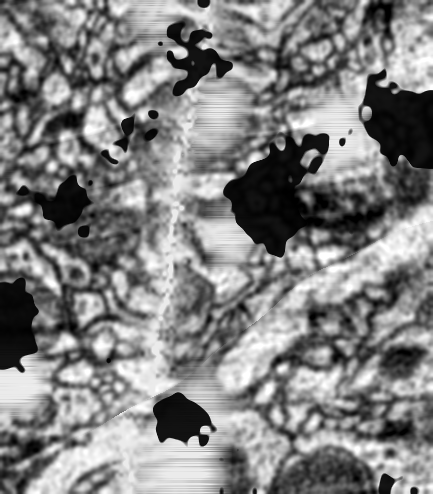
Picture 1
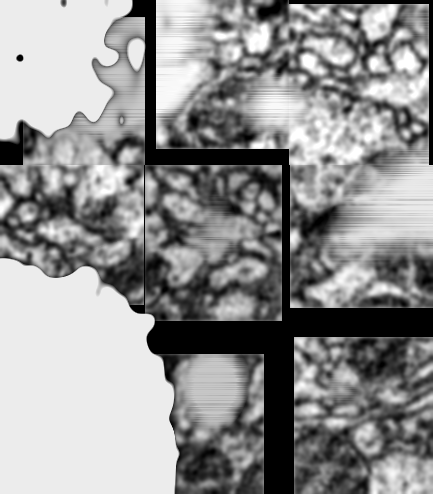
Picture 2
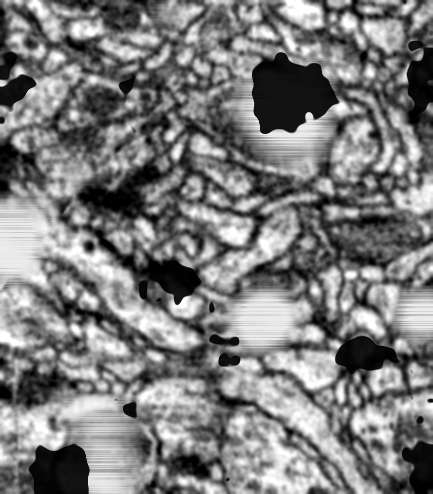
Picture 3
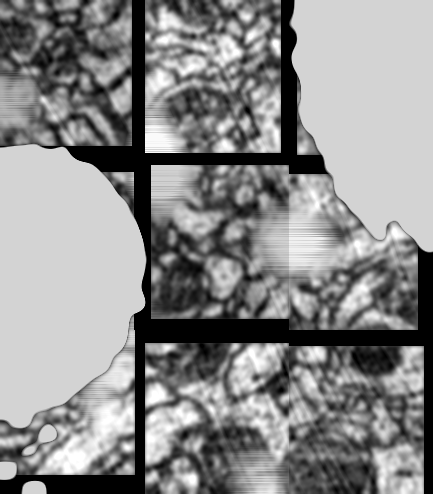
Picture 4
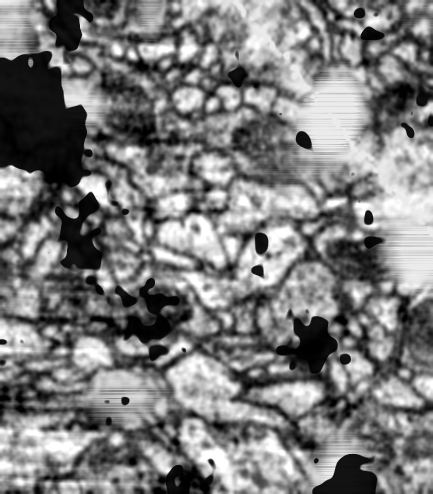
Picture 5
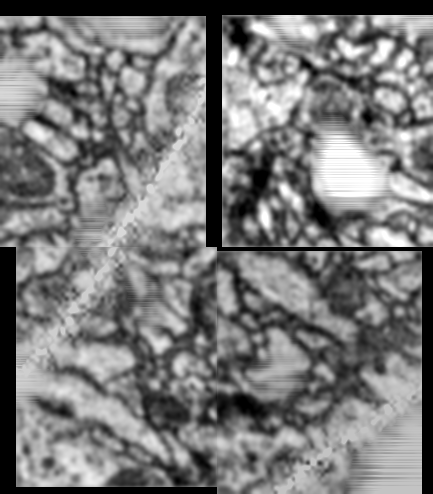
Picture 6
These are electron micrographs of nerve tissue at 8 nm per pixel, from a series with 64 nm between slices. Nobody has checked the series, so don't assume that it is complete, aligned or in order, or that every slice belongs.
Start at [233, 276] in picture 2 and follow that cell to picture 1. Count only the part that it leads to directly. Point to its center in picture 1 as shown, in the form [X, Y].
[261, 305]

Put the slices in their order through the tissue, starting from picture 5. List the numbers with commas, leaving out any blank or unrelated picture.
5, 6, 3, 1, 4, 2

